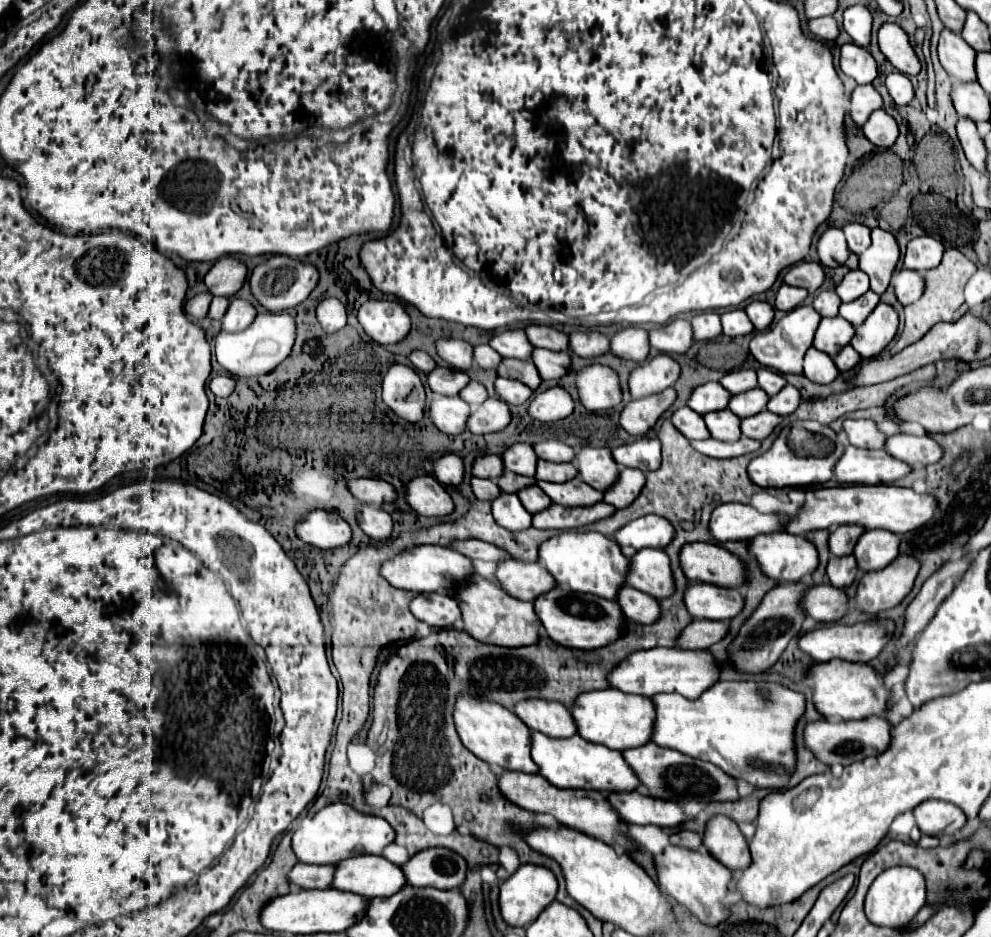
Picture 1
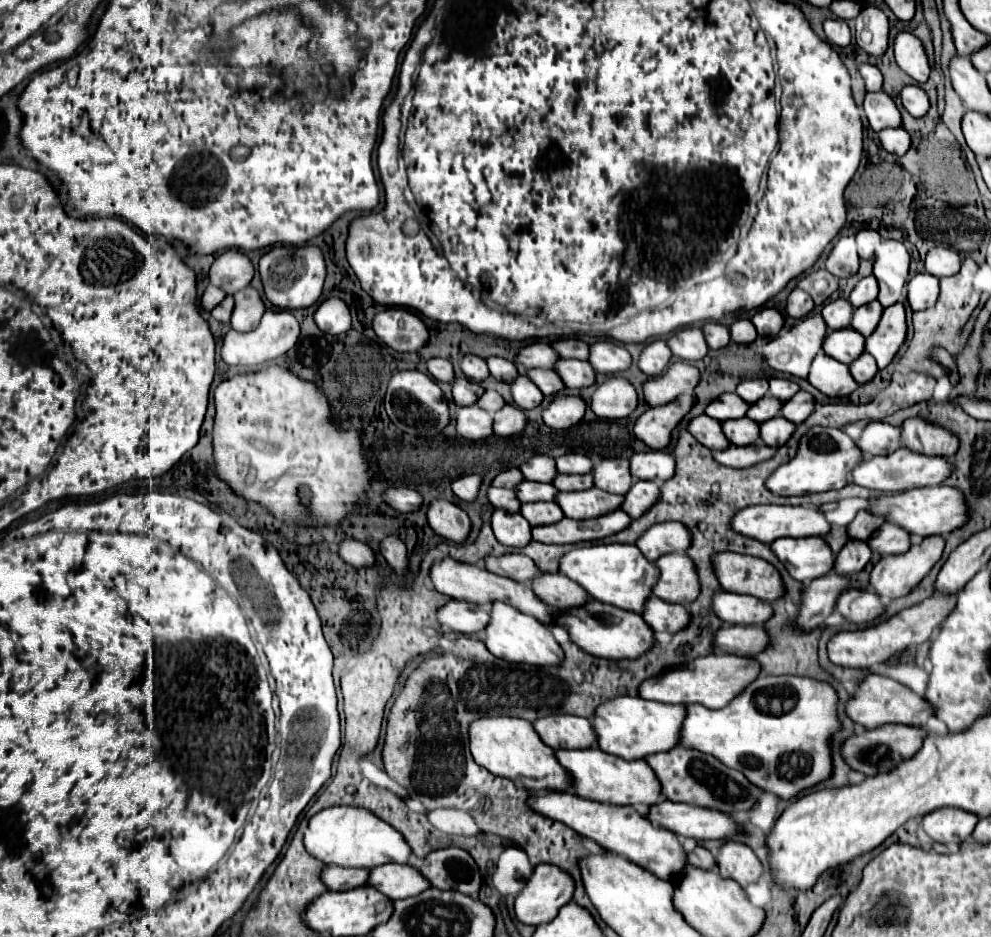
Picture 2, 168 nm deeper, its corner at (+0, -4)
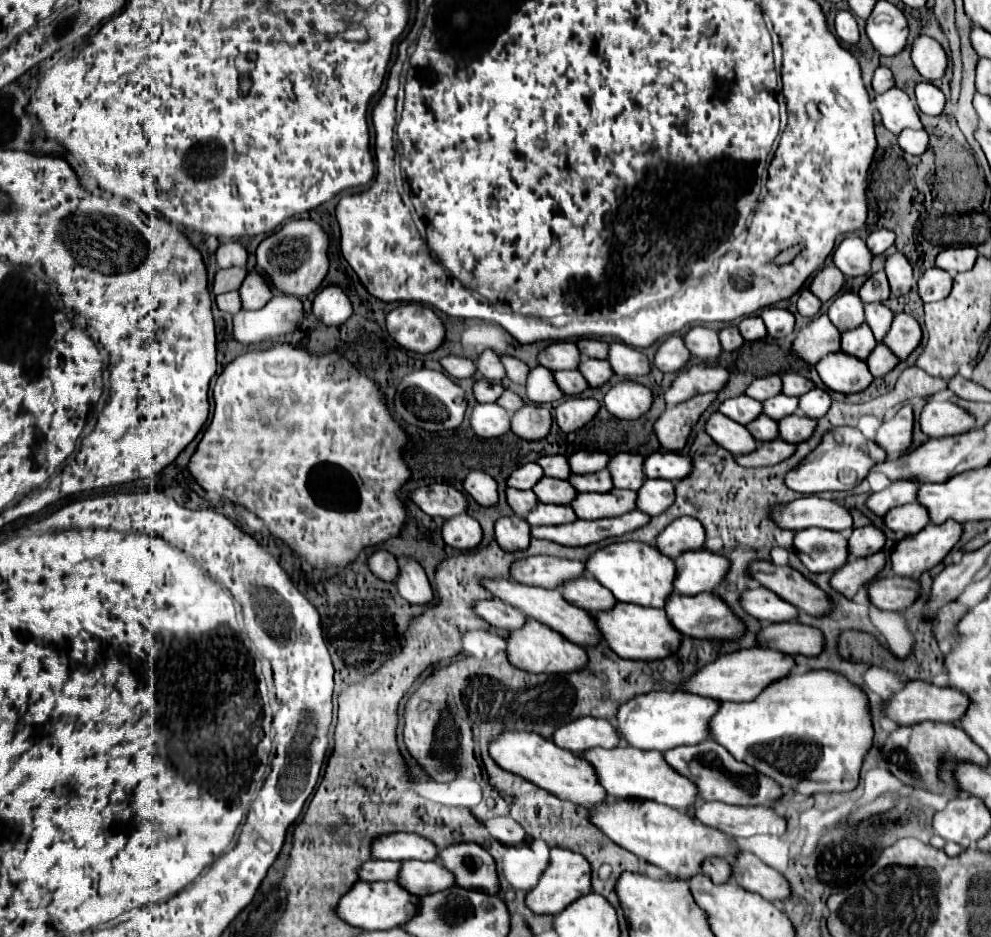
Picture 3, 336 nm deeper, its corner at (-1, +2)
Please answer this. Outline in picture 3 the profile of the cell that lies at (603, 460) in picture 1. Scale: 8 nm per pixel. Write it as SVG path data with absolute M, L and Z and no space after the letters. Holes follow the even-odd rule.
M618 453L610 459L608 471L612 473L614 487L638 491L644 485L644 457L638 453Z

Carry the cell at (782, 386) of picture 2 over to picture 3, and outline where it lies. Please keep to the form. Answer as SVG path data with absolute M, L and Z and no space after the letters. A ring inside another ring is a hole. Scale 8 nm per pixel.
M784 373L782 375L782 383L784 383L784 389L782 389L784 395L800 397L800 395L808 393L810 389L814 389L814 383L810 379L798 375L798 373Z

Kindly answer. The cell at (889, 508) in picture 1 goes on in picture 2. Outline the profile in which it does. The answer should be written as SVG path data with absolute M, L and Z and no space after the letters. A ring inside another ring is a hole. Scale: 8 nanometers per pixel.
M945 485L909 489L909 491L895 493L895 495L875 497L875 499L869 499L867 511L875 513L875 517L883 517L885 521L903 527L907 533L917 533L923 537L947 535L959 529L967 521L967 507L963 501L963 493L959 489L945 487Z

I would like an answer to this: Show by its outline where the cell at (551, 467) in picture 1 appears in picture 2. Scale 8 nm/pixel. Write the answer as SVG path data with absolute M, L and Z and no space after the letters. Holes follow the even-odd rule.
M557 473L553 485L559 491L583 491L583 489L593 487L593 477L591 477L591 473L587 473L587 475L565 475L565 473Z

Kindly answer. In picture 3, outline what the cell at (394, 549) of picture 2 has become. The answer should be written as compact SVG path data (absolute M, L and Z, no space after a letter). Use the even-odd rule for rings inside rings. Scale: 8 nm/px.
M408 559L406 565L400 569L396 587L398 593L412 605L426 605L434 599L434 591L424 569L412 559Z

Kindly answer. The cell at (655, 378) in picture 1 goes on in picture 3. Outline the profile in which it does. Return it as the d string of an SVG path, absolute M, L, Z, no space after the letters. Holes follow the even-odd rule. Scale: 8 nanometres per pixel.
M690 365L674 379L670 389L666 391L666 395L664 395L666 405L674 407L674 405L680 405L680 403L692 399L692 395L720 391L728 379L730 379L730 371L724 367Z

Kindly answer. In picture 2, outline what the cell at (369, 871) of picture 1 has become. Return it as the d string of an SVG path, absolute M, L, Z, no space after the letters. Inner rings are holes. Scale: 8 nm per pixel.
M387 863L387 865L369 867L369 877L365 885L377 889L391 901L419 895L423 893L423 889L431 887L427 879L421 877L419 869L403 865L403 863Z

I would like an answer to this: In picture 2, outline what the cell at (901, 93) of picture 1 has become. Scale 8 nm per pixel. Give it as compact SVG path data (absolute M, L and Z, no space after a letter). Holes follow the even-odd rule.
M905 85L901 89L901 101L913 117L923 117L929 109L929 99L919 85Z

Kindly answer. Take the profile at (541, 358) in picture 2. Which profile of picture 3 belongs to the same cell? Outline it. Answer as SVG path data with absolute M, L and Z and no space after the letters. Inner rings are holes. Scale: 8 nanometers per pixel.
M560 341L560 343L552 343L550 347L546 347L540 357L538 357L540 365L558 371L558 369L578 369L580 365L580 349L576 347L574 341Z

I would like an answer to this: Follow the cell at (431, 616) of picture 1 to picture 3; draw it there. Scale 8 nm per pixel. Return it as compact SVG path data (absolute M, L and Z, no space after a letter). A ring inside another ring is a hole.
M486 599L486 601L478 601L476 603L476 613L486 619L492 627L498 627L498 629L506 629L506 631L516 631L520 627L524 627L526 623L526 615L500 601L500 599Z

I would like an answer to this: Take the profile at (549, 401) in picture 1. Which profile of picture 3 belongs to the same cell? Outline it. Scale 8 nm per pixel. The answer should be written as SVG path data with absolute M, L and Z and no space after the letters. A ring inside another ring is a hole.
M568 397L556 409L556 423L564 433L574 433L582 429L588 421L594 419L598 413L600 403L596 399L582 399L582 397Z

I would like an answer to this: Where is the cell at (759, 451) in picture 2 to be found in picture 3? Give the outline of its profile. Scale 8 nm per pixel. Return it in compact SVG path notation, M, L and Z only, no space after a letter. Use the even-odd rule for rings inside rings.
M774 439L774 441L760 443L760 447L754 453L740 455L736 457L736 461L746 467L772 467L776 463L782 463L782 459L792 457L794 451L796 451L796 445L782 439Z

